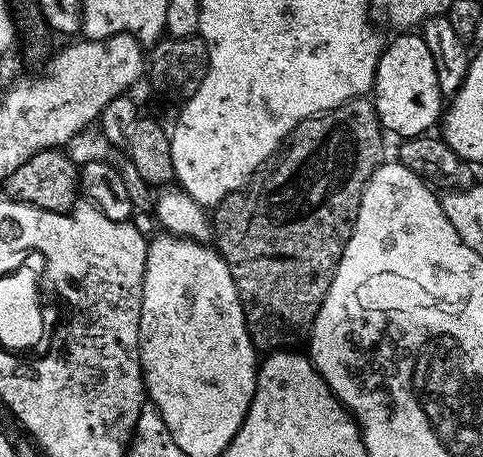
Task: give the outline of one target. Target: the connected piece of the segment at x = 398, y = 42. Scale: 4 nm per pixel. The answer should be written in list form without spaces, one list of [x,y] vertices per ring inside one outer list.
[[[399,33],[395,40],[388,42],[383,48],[383,56],[379,58],[377,73],[375,74],[375,85],[373,96],[375,103],[373,109],[379,114],[379,124],[384,132],[391,131],[403,139],[411,139],[415,135],[425,135],[432,130],[431,126],[438,124],[442,120],[445,110],[445,96],[439,84],[439,74],[433,53],[429,45],[425,45],[422,34],[419,33]]]

